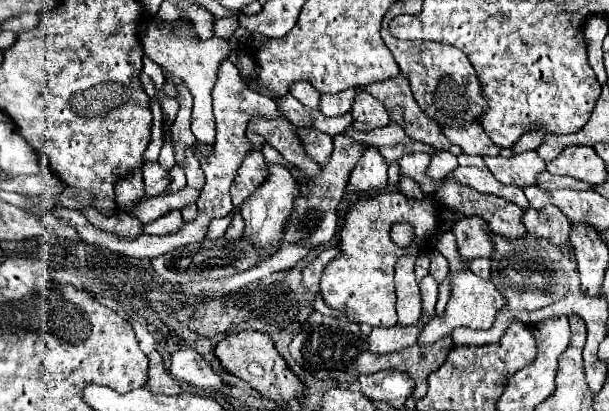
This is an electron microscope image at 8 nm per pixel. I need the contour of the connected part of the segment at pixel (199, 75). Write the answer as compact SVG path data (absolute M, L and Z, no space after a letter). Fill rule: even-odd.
M180 18L182 24L172 34L164 34L154 26L154 22L144 22L140 28L144 54L152 58L164 72L172 72L174 76L182 78L186 82L192 98L194 98L194 110L192 110L192 134L200 144L214 144L216 132L214 132L214 114L212 114L212 88L216 84L216 70L224 58L230 54L230 44L224 38L210 38L200 40L196 32L192 30L192 24L188 18Z

